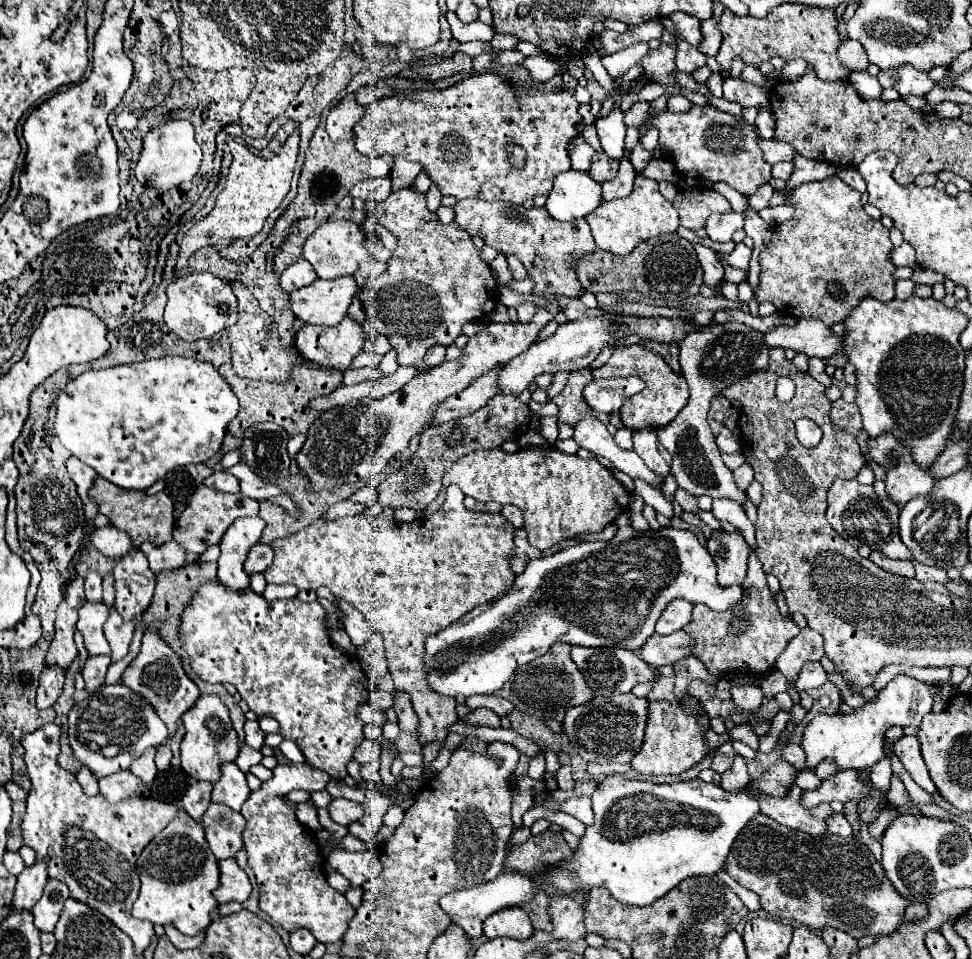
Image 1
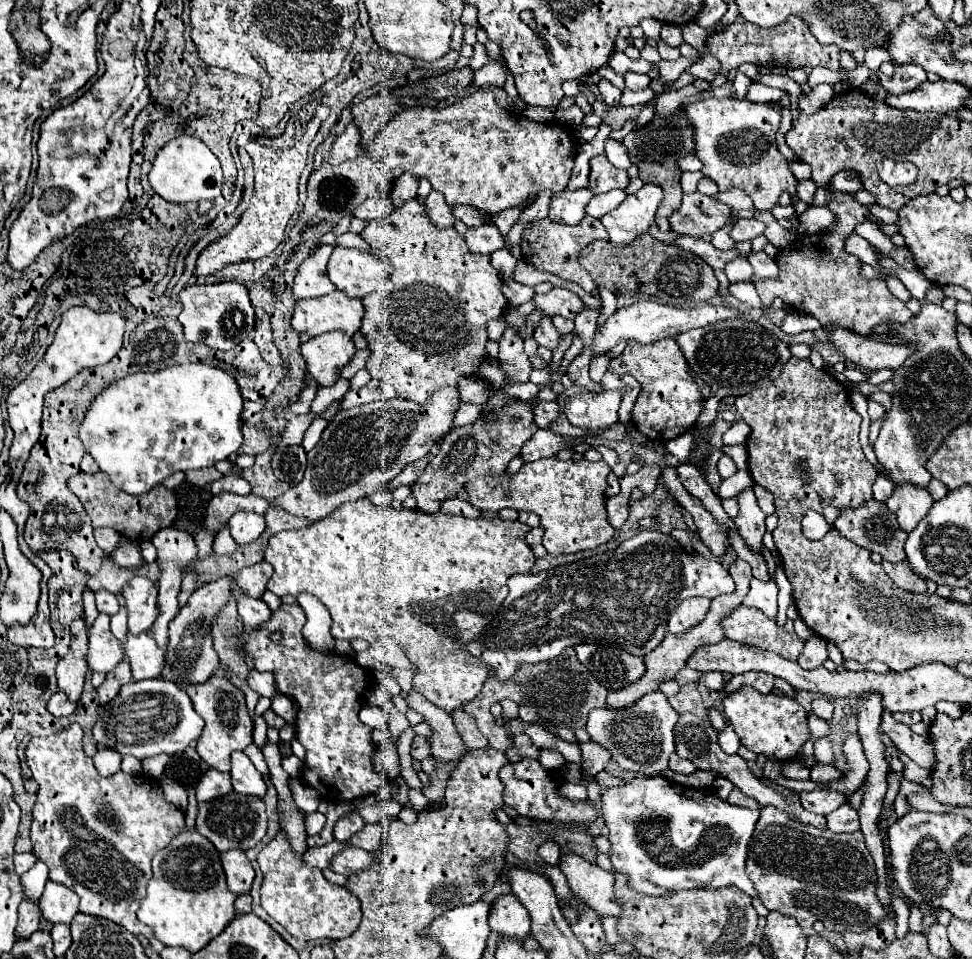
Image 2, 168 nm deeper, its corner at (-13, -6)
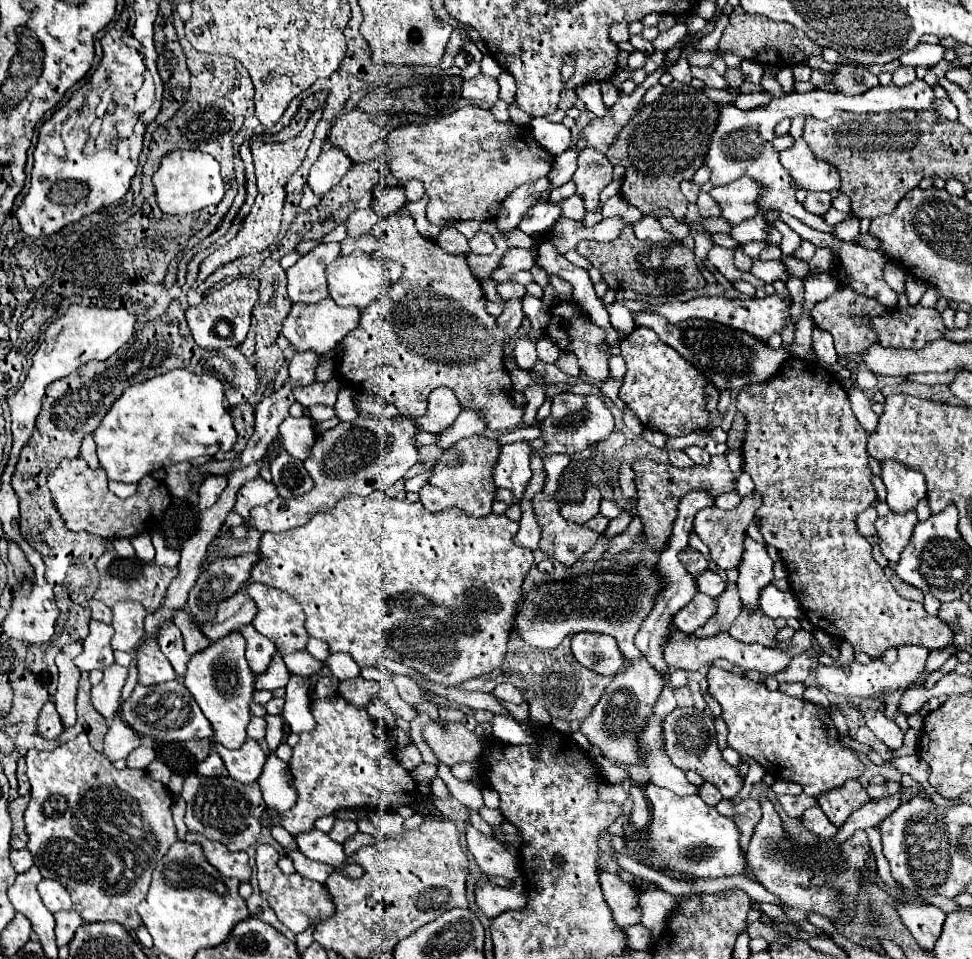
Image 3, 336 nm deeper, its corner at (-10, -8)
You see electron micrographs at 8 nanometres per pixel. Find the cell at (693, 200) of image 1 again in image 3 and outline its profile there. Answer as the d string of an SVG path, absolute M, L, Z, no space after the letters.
M659 217L663 229L671 235L675 235L677 239L685 239L691 233L691 227L683 221L683 219L675 219L675 217Z

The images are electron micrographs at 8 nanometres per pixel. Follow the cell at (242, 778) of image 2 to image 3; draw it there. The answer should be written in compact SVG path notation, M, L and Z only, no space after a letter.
M247 739L247 743L239 751L227 751L225 747L215 747L215 749L235 781L243 785L251 785L259 779L265 763L265 753L261 751L257 741Z

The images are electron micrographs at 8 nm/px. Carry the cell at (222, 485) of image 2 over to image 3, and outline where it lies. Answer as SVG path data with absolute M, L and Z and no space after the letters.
M209 477L199 487L199 509L207 509L217 503L221 491L227 487L227 477Z

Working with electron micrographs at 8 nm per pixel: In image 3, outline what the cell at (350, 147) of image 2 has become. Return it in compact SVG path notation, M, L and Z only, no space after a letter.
M331 147L329 151L323 151L317 163L311 167L307 183L319 197L323 197L335 183L339 183L339 179L351 165L353 161L345 155L345 151L341 151L339 147Z

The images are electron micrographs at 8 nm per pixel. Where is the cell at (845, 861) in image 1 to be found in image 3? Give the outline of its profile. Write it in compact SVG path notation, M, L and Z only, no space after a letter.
M767 793L759 797L763 817L755 827L747 849L747 861L755 873L755 881L759 881L769 893L781 899L781 909L789 917L789 925L799 929L801 921L807 921L811 913L819 913L831 923L847 925L857 915L857 893L861 889L861 871L865 867L865 857L869 847L869 839L865 831L855 831L841 845L831 839L819 839L815 847L797 845L783 829L783 821L769 801Z

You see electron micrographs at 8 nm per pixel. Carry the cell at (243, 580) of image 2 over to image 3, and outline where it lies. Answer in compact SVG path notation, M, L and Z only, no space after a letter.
M247 581L235 595L231 595L229 599L225 599L219 605L217 617L211 623L203 625L203 635L205 637L209 637L213 641L223 639L231 633L237 633L241 629L241 625L253 621L253 617L257 615L257 605L247 593L247 587L251 583L253 581Z

